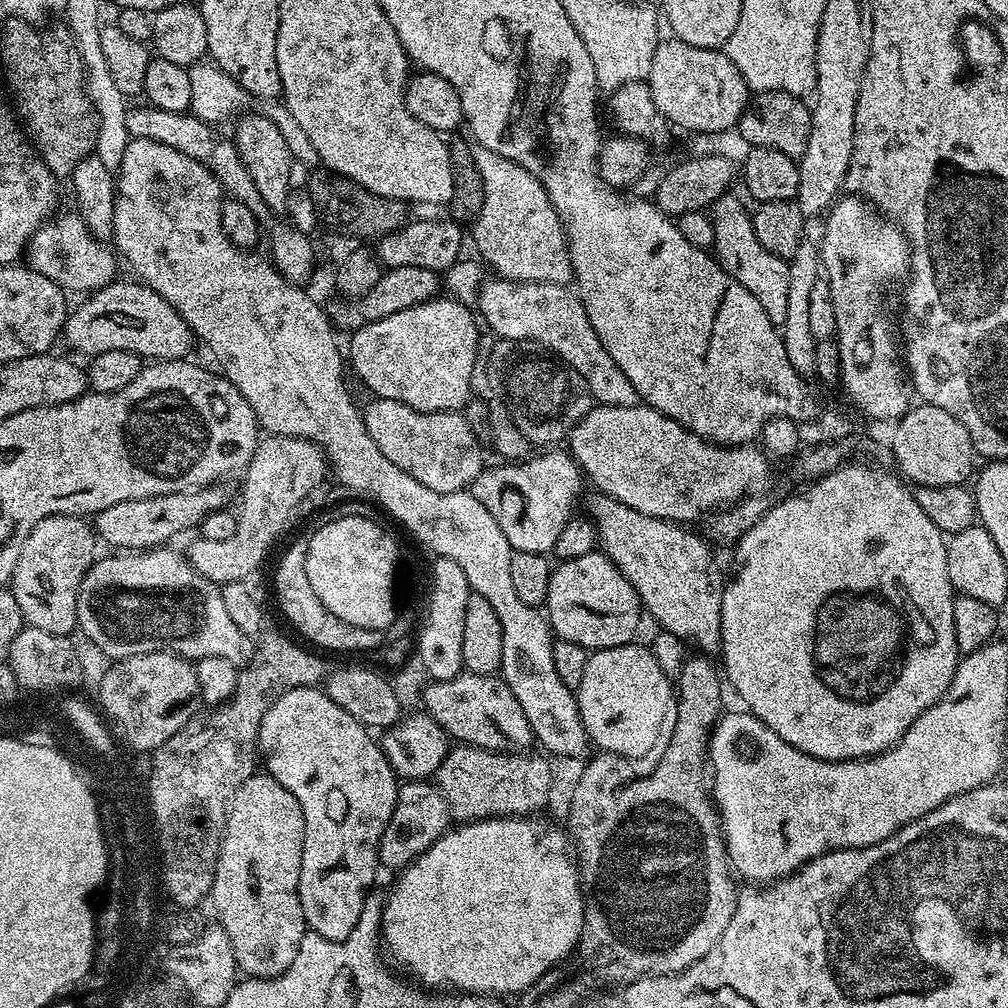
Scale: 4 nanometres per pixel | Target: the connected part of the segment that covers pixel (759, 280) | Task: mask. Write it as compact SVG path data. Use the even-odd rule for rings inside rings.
M732 195L719 196L710 209L716 239L714 245L716 261L726 270L726 274L730 274L739 284L746 286L746 290L750 290L754 298L758 298L758 306L766 310L773 324L783 325L790 286L788 261L778 258L778 254L770 254L770 250L766 250L766 246L758 242L758 234L754 234L750 208Z

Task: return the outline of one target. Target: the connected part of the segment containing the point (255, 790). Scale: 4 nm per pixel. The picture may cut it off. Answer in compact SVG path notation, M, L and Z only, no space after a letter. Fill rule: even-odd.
M254 774L238 786L230 805L233 806L228 836L220 856L219 875L212 883L210 901L216 907L219 927L223 928L228 947L234 950L237 969L245 977L271 980L280 976L294 962L306 931L302 902L298 895L298 878L302 870L304 849L304 815L298 798L267 774Z

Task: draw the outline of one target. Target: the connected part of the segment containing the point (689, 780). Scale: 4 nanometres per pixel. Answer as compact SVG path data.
M704 654L689 655L684 661L679 676L674 680L674 715L670 720L670 731L663 745L664 757L656 764L656 769L649 776L640 776L629 784L624 784L624 768L621 757L613 752L600 752L580 772L576 785L572 788L572 797L568 800L568 824L566 831L574 849L574 859L580 874L580 893L584 896L584 921L582 934L578 945L578 956L588 964L596 964L600 976L604 980L613 980L613 985L619 986L629 980L637 980L643 976L672 976L675 972L685 972L694 962L698 962L722 938L722 930L730 926L730 918L736 909L738 888L732 885L729 865L726 863L726 849L720 821L714 815L714 804L706 791L706 776L700 773L700 767L705 767L708 751L708 737L711 736L717 720L722 715L724 692L720 689L722 676Z

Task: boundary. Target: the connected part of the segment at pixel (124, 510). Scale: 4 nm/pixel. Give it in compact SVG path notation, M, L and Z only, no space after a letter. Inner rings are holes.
M217 482L208 485L207 488L194 488L190 492L178 494L162 494L154 498L142 498L130 502L117 502L115 506L106 506L106 510L95 513L94 531L101 545L109 544L112 550L147 550L167 545L171 536L184 532L187 528L195 529L206 518L206 514L219 512L225 507L228 500L228 492L223 483Z

